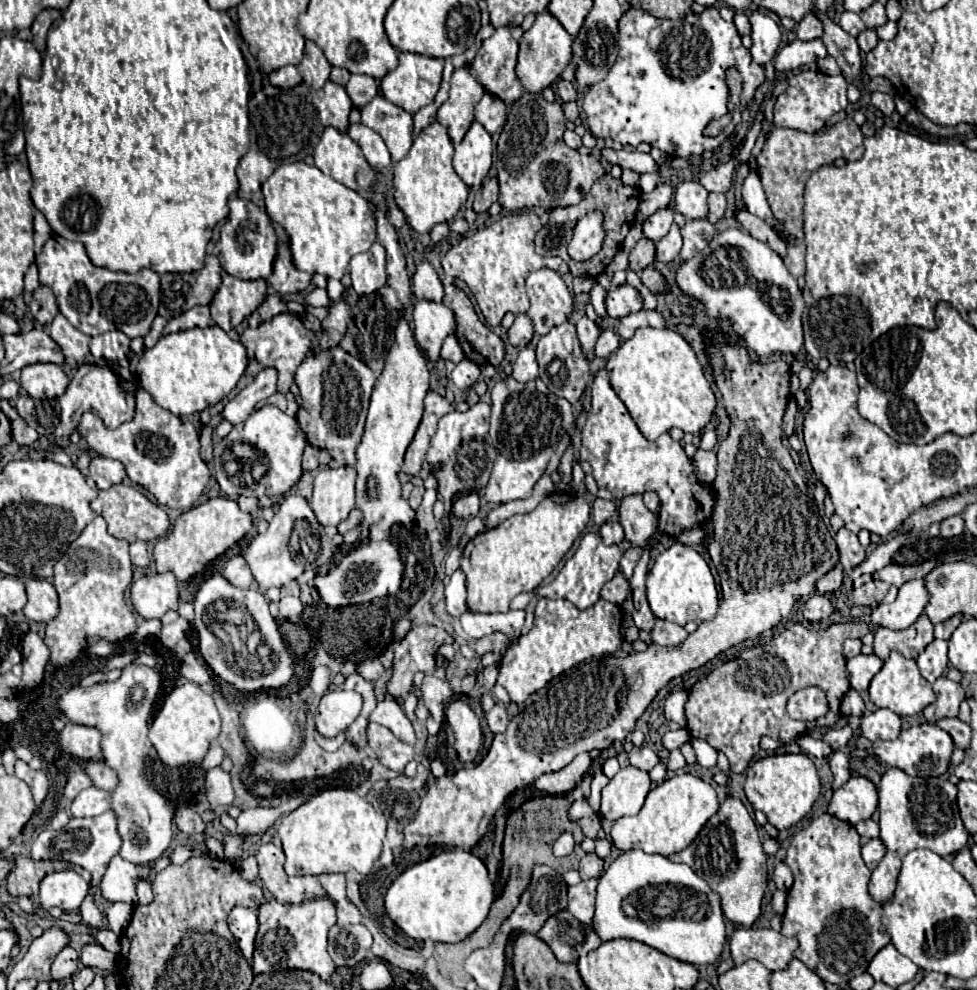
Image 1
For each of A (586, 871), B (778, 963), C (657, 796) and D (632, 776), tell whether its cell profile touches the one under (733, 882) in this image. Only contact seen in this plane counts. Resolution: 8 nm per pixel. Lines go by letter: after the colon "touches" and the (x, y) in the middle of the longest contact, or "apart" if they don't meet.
A: apart
B: touches (742, 926)
C: touches (697, 834)
D: apart

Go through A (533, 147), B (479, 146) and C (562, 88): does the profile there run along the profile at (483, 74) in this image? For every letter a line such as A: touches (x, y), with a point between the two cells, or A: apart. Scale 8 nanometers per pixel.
A: touches (516, 99)
B: apart
C: apart

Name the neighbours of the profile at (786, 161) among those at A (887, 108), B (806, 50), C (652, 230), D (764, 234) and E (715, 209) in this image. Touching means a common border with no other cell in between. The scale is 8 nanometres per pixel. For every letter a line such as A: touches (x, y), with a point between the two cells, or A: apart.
A: apart
B: apart
C: apart
D: touches (780, 240)
E: apart

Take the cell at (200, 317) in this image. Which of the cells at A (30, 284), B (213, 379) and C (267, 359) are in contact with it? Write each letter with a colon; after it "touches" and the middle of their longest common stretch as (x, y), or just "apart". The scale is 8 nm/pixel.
A: apart
B: touches (188, 329)
C: apart

